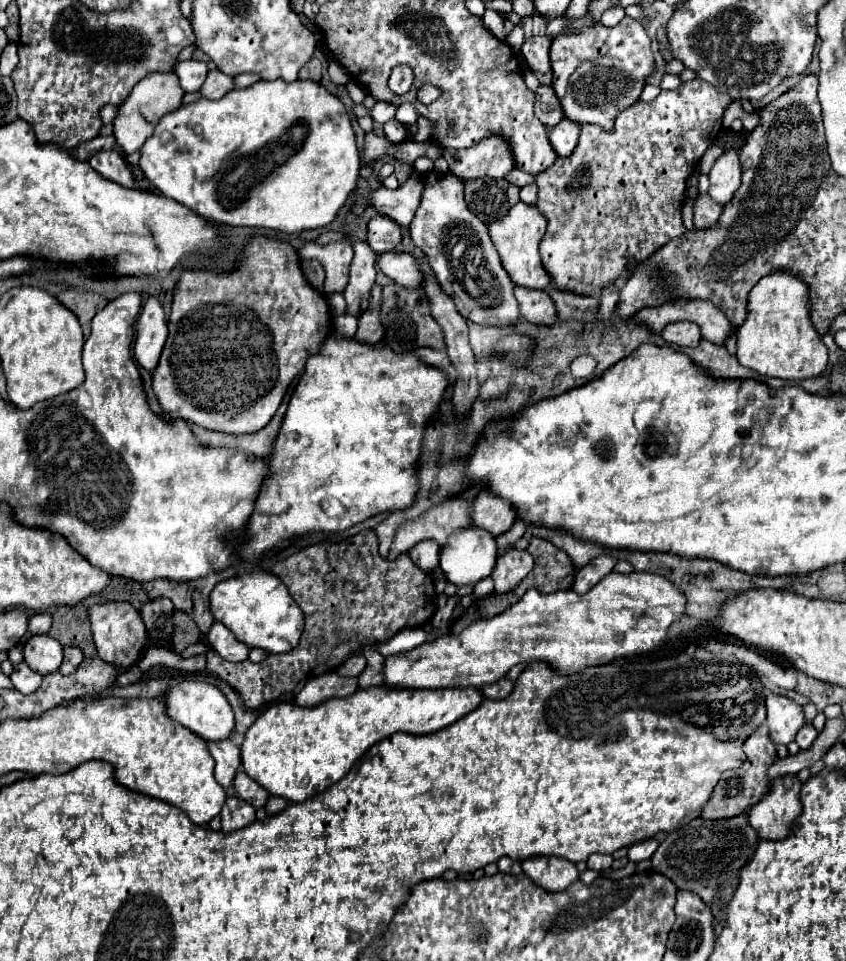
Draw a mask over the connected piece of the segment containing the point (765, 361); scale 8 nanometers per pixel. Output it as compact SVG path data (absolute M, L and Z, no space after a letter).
M773 271L773 273L765 275L765 277L751 289L747 301L749 301L747 317L745 317L743 325L737 329L737 359L739 359L739 363L741 363L743 367L749 367L749 369L753 369L753 371L757 371L757 373L761 373L761 375L767 375L767 377L779 377L779 379L787 379L787 381L799 381L799 379L819 377L819 375L823 375L823 373L827 371L827 347L823 345L821 335L819 335L817 329L813 327L813 321L811 321L811 315L809 315L811 307L809 307L809 289L807 289L807 283L801 281L797 273L793 273L793 271Z

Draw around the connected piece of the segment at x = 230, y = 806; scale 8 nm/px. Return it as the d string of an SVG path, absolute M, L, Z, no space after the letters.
M229 797L221 811L221 831L233 833L255 821L255 809L237 797Z

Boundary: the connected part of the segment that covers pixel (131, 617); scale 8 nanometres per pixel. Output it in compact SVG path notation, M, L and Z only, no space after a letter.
M105 603L91 607L89 613L91 619L91 631L93 641L97 647L97 653L103 661L119 667L131 667L139 661L145 643L147 643L147 631L143 625L143 619L139 617L139 611L131 603Z

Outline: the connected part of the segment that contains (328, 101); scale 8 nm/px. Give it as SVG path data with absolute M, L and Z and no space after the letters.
M275 79L275 81L257 81L255 85L247 87L247 89L233 89L229 91L225 97L211 101L201 97L199 101L191 103L191 105L181 105L179 109L167 113L161 121L159 127L155 127L153 137L149 137L145 141L145 145L141 147L141 161L139 161L141 171L145 173L145 177L165 195L171 197L187 207L191 207L193 211L197 211L199 215L207 217L209 221L215 223L223 223L223 225L233 225L233 227L257 227L257 229L273 229L273 231L281 231L281 233L297 233L297 231L309 231L309 229L317 229L323 227L327 223L331 223L337 215L337 211L341 209L341 205L345 203L347 195L355 189L357 185L357 177L359 177L359 151L355 145L355 133L351 129L351 119L349 113L345 109L345 105L331 95L325 87L321 87L315 81L293 81L293 83L285 83L283 79Z

